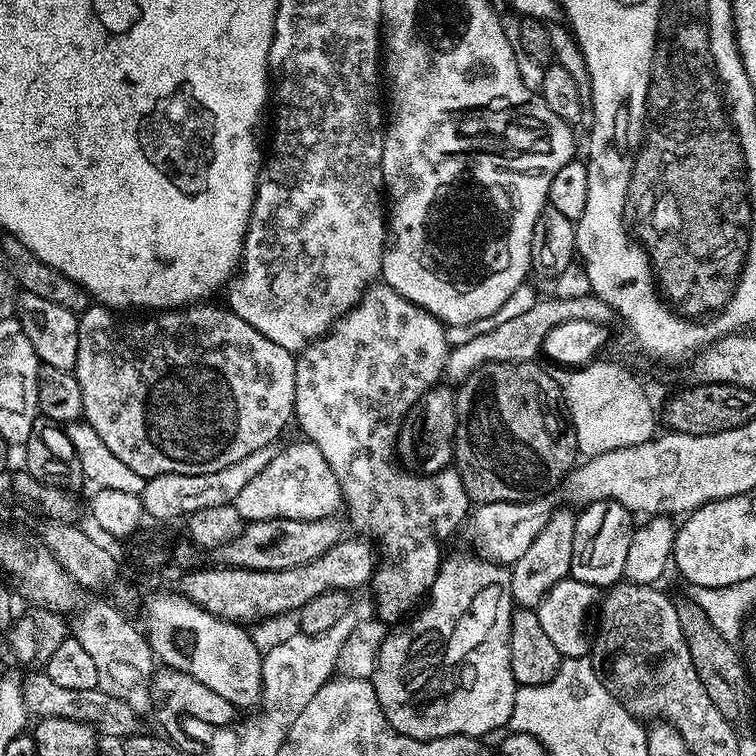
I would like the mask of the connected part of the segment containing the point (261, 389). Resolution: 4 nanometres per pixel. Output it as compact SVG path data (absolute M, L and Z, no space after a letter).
M197 302L182 308L169 308L167 310L157 311L155 314L148 314L145 320L132 320L129 324L119 324L116 321L117 313L111 308L106 308L102 304L93 303L84 309L78 316L78 358L76 359L76 381L78 386L82 386L82 406L84 407L83 419L98 432L102 442L106 444L116 458L120 458L122 462L130 466L135 474L144 477L157 476L158 474L214 474L214 470L226 470L226 466L234 466L234 462L242 462L242 458L246 458L246 454L254 454L254 450L259 448L267 448L275 445L275 440L279 438L280 431L293 419L294 413L294 374L296 373L296 356L290 350L286 350L282 346L278 346L274 342L270 342L270 338L266 338L262 334L258 334L258 330L254 330L254 326L250 326L250 322L242 322L242 318L238 318L238 314L234 314L231 308L216 304L208 304L212 302Z

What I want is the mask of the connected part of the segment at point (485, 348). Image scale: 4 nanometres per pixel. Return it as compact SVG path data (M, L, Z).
M594 295L582 298L537 299L536 304L530 306L530 310L525 310L523 314L502 322L502 326L496 326L494 330L488 330L486 334L478 334L474 338L470 338L470 342L455 345L449 351L444 376L447 379L456 380L455 382L462 382L471 372L476 372L484 364L527 364L535 361L536 355L538 357L541 355L543 340L546 338L547 332L556 326L577 320L607 325L613 316L612 307Z

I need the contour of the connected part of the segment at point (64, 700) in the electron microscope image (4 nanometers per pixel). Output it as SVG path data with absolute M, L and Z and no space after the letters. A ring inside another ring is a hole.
M42 670L29 673L23 679L22 686L23 701L26 702L29 715L33 717L39 719L62 717L81 720L83 724L91 724L101 737L117 736L117 738L123 738L131 736L137 731L137 711L131 708L125 700L119 700L117 696L106 694L101 688L91 688L90 690L63 689L62 686L51 681L48 674Z

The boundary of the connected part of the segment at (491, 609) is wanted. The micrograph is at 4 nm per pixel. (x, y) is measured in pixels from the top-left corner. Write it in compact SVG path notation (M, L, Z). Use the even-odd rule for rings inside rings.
M487 558L479 559L445 559L430 599L411 619L393 627L380 647L376 672L370 678L376 697L390 726L415 740L447 736L484 738L487 732L503 729L514 710L518 685L510 670L510 626L514 611L510 590L512 574L507 567L493 564Z

